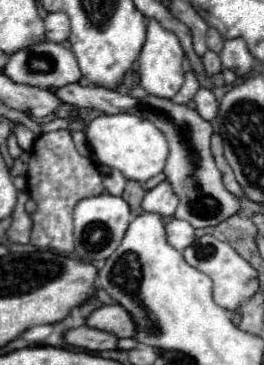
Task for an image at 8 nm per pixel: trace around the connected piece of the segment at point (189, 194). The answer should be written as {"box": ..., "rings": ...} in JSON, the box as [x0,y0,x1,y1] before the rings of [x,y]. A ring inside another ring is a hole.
{"box":[55,83,241,229],"rings":[[[79,83],[59,87],[55,89],[55,95],[59,101],[69,103],[73,107],[93,107],[109,115],[111,113],[131,113],[141,119],[149,119],[157,129],[163,131],[169,143],[169,159],[165,165],[165,177],[173,185],[173,191],[179,197],[179,207],[175,211],[177,219],[185,219],[197,229],[197,227],[219,225],[221,221],[241,213],[239,199],[225,189],[221,171],[217,169],[211,157],[211,151],[209,151],[213,127],[197,111],[189,109],[187,105],[175,105],[171,99],[159,99],[153,95],[145,99],[135,99],[131,95],[121,95],[105,87],[81,87]]]}

